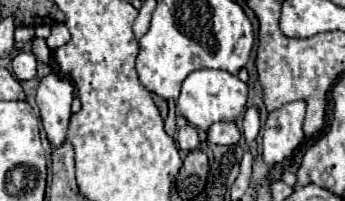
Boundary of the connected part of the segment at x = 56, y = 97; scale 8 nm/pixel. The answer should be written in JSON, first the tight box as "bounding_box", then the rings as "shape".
{"bounding_box":[37,74,73,146],"shape":[[[49,74],[41,80],[37,88],[37,106],[41,112],[43,130],[51,146],[61,146],[65,142],[67,124],[71,116],[73,84],[59,74]]]}

